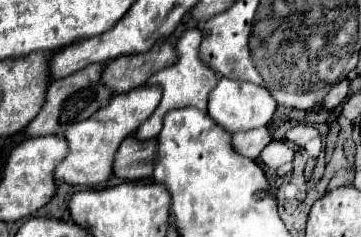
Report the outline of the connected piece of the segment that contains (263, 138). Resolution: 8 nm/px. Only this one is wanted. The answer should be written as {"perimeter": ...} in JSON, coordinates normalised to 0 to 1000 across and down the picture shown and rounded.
{"perimeter":[[[740,536],[645,561],[645,620],[651,620],[651,637],[662,637],[668,654],[695,662],[695,671],[712,671],[723,654],[723,637],[751,595],[756,595],[756,578],[751,578],[751,553]]]}

